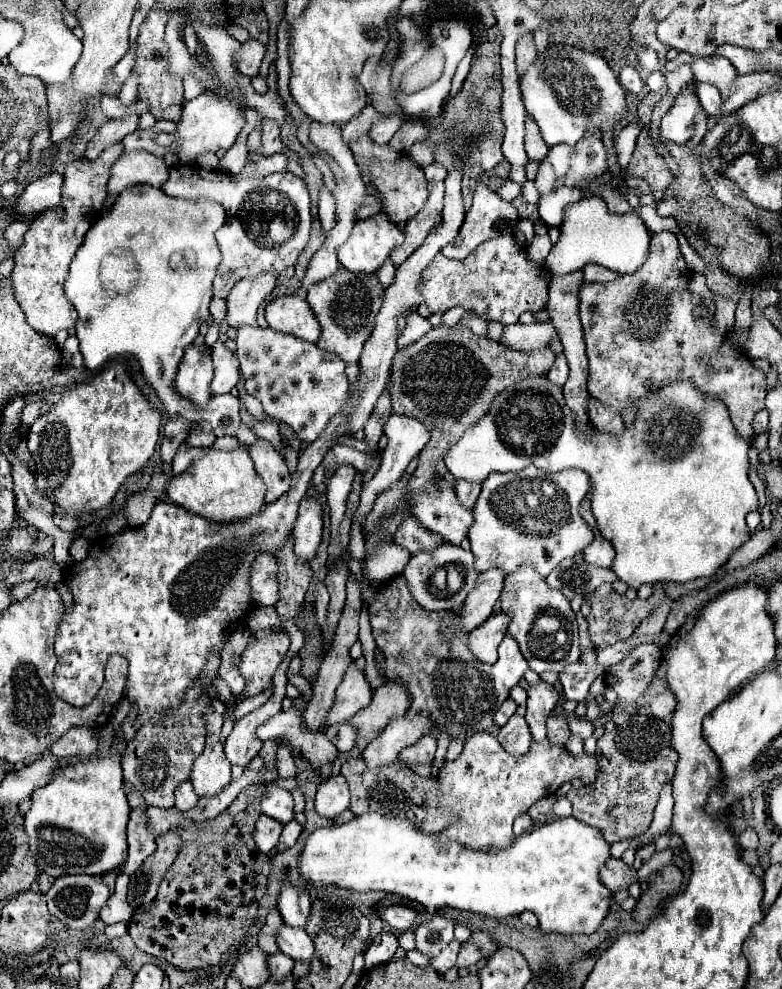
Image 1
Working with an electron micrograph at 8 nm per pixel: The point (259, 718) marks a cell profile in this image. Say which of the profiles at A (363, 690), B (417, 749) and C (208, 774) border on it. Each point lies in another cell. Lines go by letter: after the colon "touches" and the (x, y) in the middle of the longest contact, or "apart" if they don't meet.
A: apart
B: apart
C: touches (225, 755)

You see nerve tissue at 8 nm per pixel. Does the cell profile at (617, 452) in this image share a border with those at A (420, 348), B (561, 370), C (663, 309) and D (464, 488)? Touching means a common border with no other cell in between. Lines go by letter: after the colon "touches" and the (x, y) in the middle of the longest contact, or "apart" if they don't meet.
A: touches (472, 424)
B: touches (552, 382)
C: touches (718, 399)
D: touches (469, 481)

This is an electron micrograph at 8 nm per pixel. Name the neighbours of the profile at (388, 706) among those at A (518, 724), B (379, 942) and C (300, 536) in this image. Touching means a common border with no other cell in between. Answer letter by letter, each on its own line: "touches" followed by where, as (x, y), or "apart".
A: apart
B: apart
C: apart

